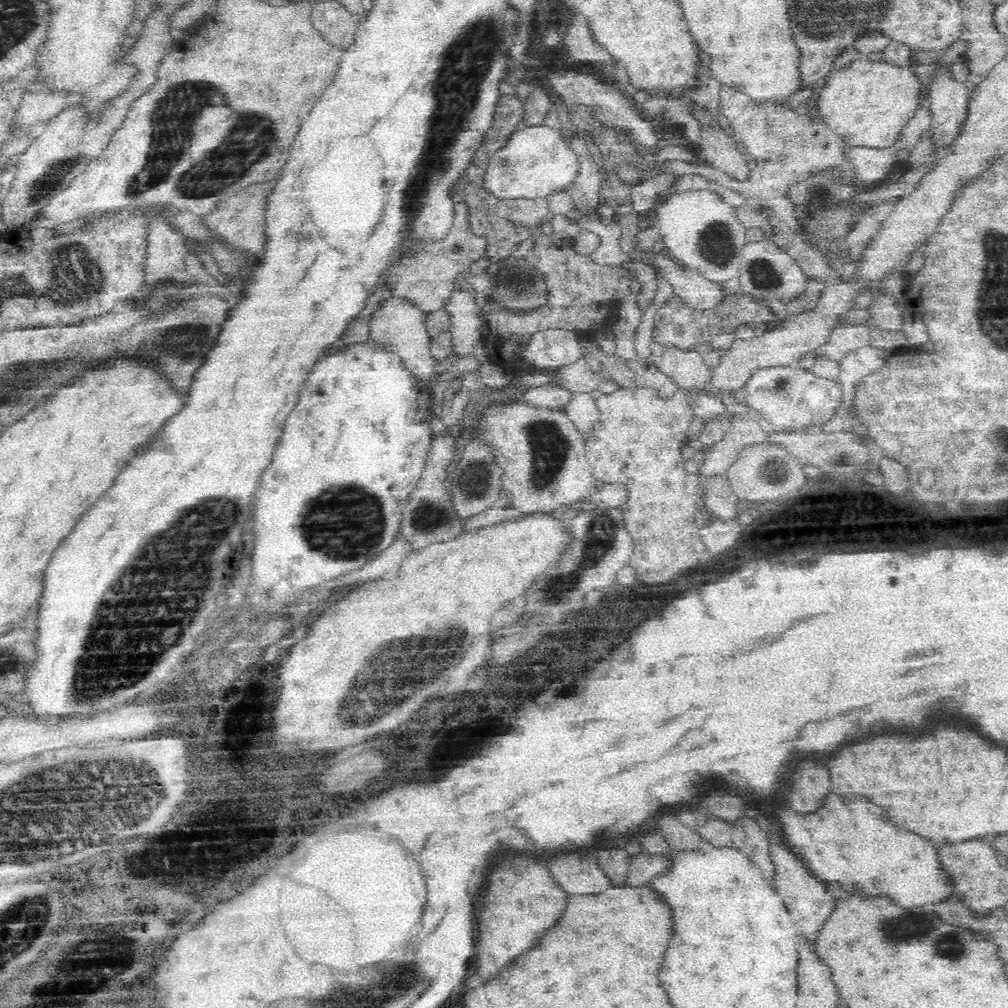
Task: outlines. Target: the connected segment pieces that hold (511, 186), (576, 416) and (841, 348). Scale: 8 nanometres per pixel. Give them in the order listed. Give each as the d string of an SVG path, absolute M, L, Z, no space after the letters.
M545 124L516 130L504 146L492 156L484 178L484 186L499 199L538 198L564 189L578 174L578 157L572 152L562 129Z
M573 392L564 412L583 434L589 434L601 419L597 399L588 392Z
M867 323L856 324L856 326L838 324L813 352L814 354L826 354L830 359L839 361L850 351L870 345L870 330L871 327Z

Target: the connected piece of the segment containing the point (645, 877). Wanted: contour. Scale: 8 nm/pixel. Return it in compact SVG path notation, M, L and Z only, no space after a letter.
M636 854L629 858L628 870L624 879L626 886L651 886L651 878L663 873L669 866L664 866L665 856L661 854Z

